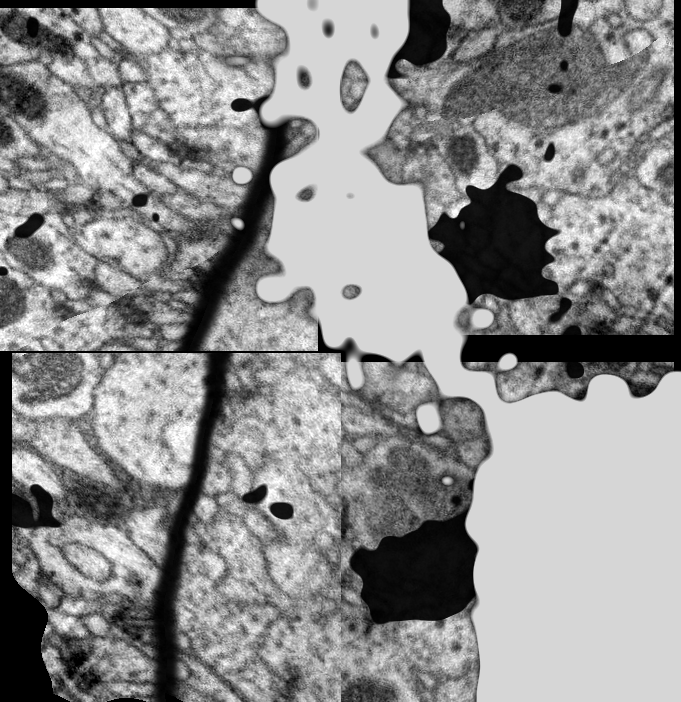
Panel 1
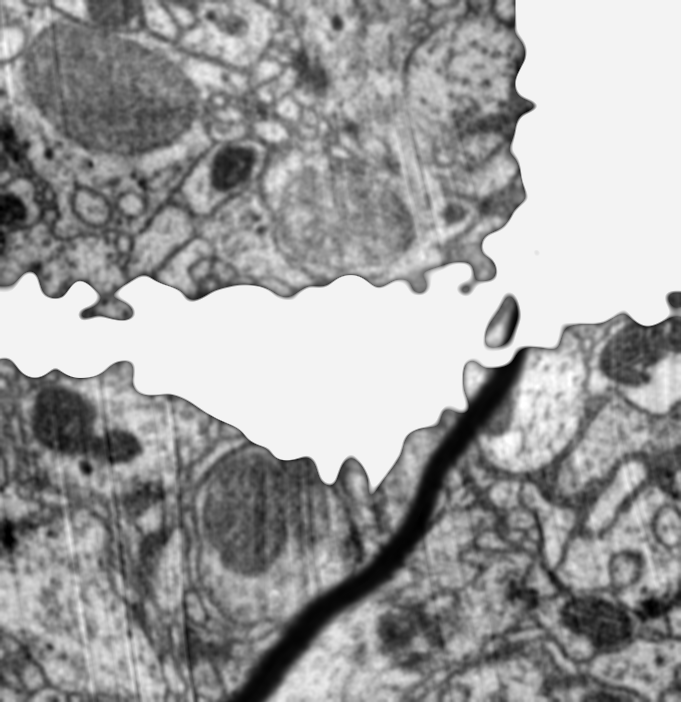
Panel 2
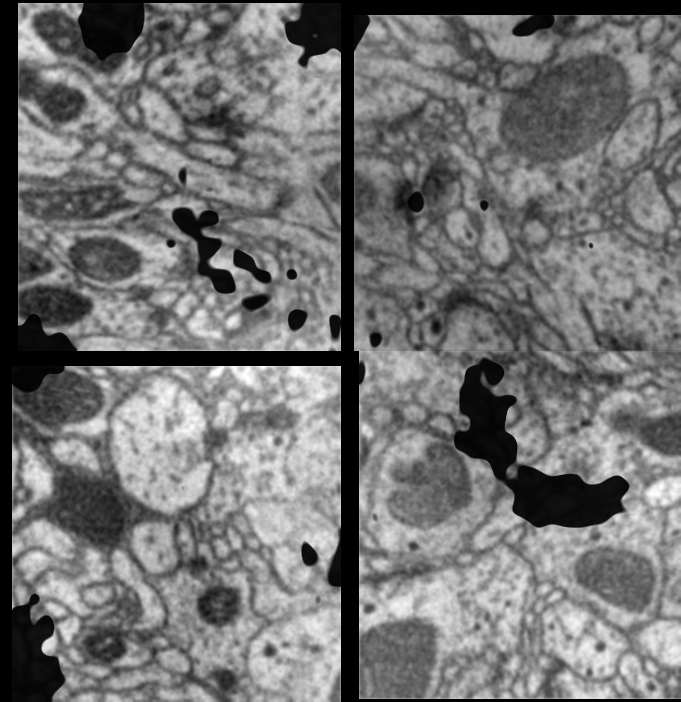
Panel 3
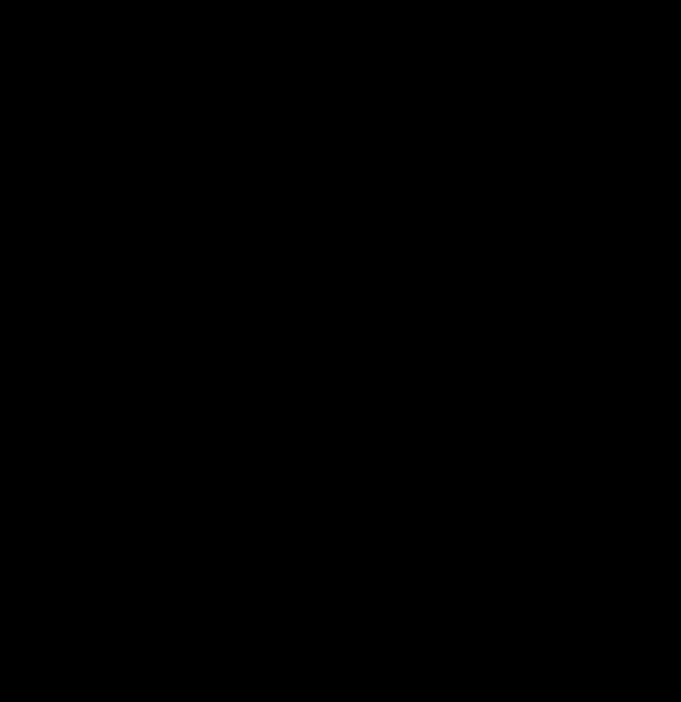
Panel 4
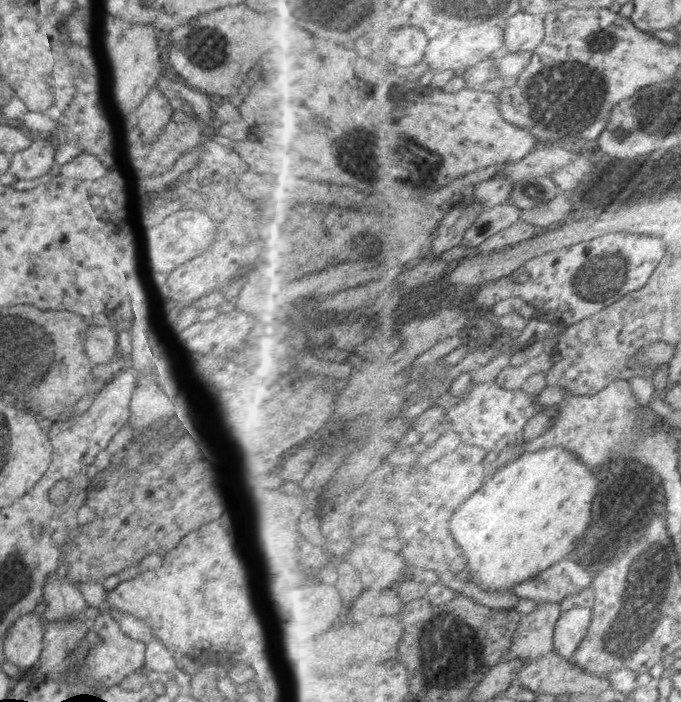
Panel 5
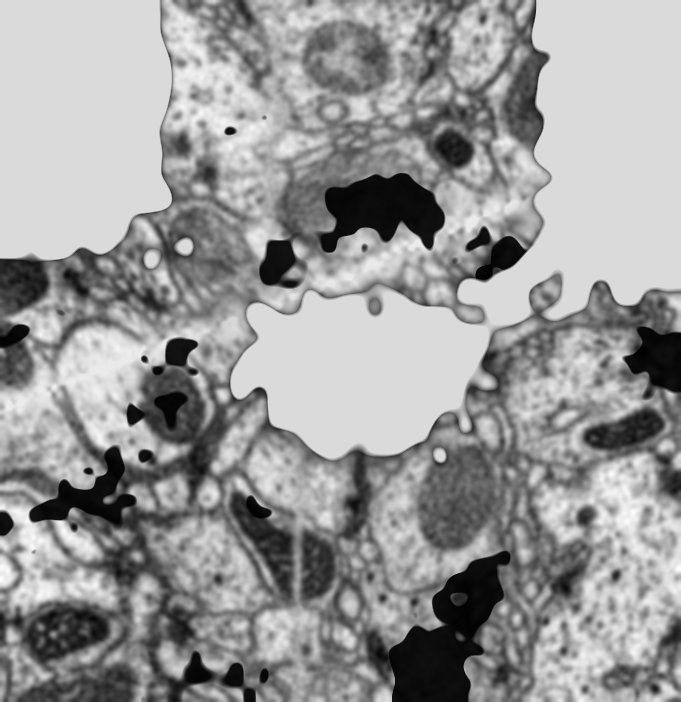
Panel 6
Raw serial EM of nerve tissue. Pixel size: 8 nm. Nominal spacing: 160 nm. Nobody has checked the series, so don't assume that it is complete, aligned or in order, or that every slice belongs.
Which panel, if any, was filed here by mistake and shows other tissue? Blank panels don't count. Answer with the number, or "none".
none

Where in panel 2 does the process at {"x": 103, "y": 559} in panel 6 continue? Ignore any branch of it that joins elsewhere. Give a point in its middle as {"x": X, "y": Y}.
{"x": 635, "y": 471}

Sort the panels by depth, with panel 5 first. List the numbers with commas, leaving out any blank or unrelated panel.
5, 3, 1, 2, 6

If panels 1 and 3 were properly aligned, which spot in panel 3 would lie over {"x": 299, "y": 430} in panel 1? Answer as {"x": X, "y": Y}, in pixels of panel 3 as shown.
{"x": 310, "y": 454}

